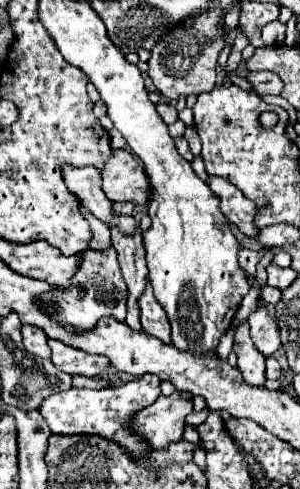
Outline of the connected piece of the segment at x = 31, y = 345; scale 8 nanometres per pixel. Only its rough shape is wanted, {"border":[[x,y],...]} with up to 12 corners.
{"border":[[21,328],[23,346],[31,354],[49,358],[49,338],[41,328]]}

